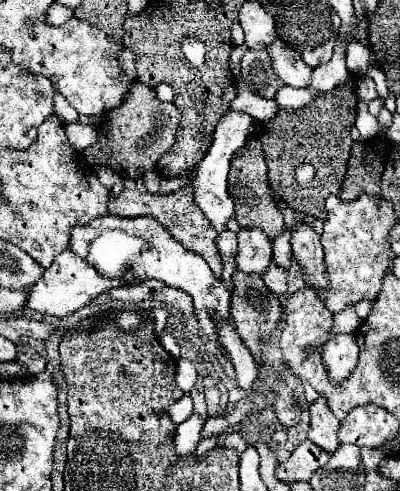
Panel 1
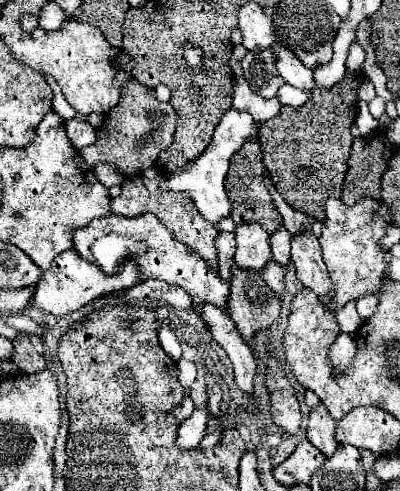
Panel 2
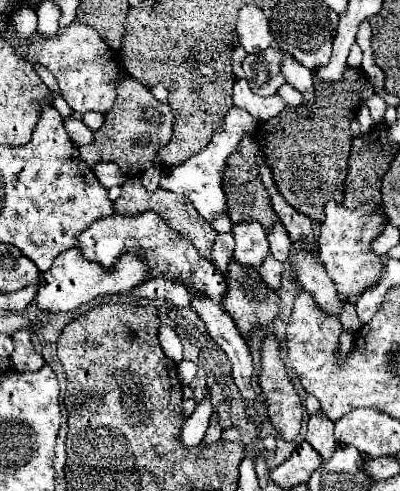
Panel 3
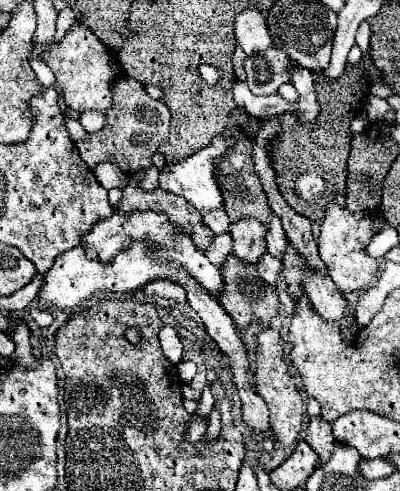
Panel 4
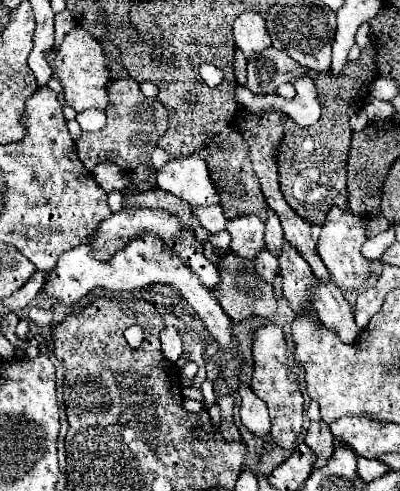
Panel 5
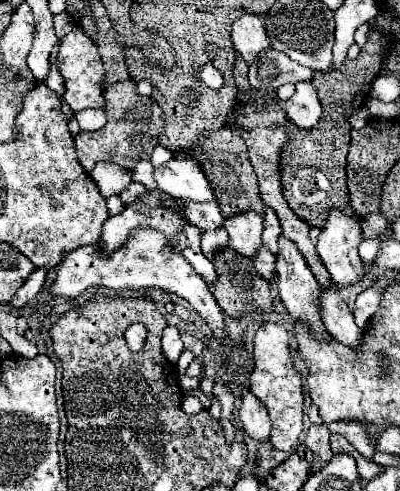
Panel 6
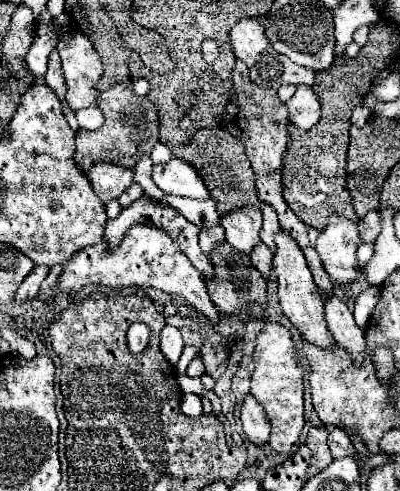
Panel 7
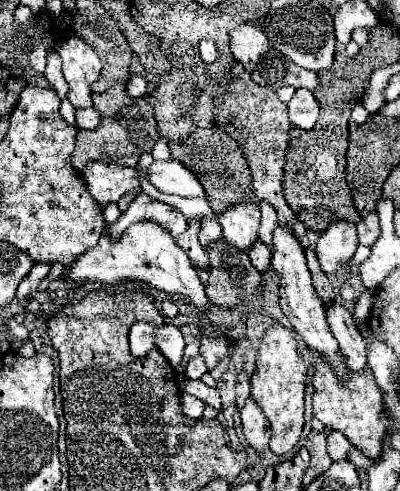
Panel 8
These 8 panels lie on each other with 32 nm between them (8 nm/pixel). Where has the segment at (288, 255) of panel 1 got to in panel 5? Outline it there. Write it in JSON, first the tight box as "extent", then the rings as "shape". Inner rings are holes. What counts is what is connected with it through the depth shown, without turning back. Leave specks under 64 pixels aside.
{"extent":[264,210,282,256],"shape":[[[268,210],[268,218],[266,218],[266,232],[264,232],[264,242],[266,242],[266,248],[274,254],[274,256],[280,256],[280,248],[282,248],[282,228],[280,228],[280,220],[278,216]]]}

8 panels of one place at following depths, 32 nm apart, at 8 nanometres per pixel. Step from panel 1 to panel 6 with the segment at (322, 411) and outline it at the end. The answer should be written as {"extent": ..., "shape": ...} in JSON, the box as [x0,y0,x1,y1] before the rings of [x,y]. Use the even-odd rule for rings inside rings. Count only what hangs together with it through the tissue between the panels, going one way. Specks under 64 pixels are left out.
{"extent":[306,424,332,474],"shape":[[[312,424],[306,436],[306,446],[314,452],[314,460],[310,464],[310,474],[322,470],[332,460],[330,450],[330,430],[324,424]]]}

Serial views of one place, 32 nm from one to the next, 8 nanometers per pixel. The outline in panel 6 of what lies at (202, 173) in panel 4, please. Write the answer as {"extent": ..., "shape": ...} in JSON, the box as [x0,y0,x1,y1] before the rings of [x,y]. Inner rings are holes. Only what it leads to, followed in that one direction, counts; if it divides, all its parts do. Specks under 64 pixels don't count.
{"extent":[154,158,214,202],"shape":[[[172,158],[170,162],[154,168],[154,180],[164,194],[174,198],[186,198],[194,202],[214,200],[212,188],[202,172],[202,166],[196,160]]]}

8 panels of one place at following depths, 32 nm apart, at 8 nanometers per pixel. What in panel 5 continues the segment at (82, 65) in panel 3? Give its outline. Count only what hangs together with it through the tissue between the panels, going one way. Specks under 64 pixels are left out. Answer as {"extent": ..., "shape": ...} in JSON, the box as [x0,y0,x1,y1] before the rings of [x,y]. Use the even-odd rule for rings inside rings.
{"extent":[48,24,108,112],"shape":[[[75,24],[72,30],[66,34],[62,50],[54,50],[48,54],[50,68],[60,76],[62,88],[64,88],[64,102],[74,108],[76,112],[84,112],[88,108],[104,110],[108,104],[108,68],[104,64],[102,46],[80,26]]]}

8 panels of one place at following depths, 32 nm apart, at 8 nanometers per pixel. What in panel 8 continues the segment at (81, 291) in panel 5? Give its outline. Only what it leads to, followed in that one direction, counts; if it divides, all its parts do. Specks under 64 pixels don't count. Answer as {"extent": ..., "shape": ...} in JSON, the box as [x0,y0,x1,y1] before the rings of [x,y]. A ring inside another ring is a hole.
{"extent":[68,220,208,312],"shape":[[[140,220],[124,230],[124,234],[118,240],[112,240],[106,232],[102,234],[100,242],[84,252],[76,264],[68,268],[72,282],[104,282],[104,284],[116,284],[124,280],[142,280],[152,284],[154,288],[168,292],[168,294],[184,294],[196,308],[208,312],[208,296],[204,292],[204,286],[200,284],[198,272],[192,266],[186,252],[176,244],[172,234],[162,228],[160,224],[152,220]]]}

